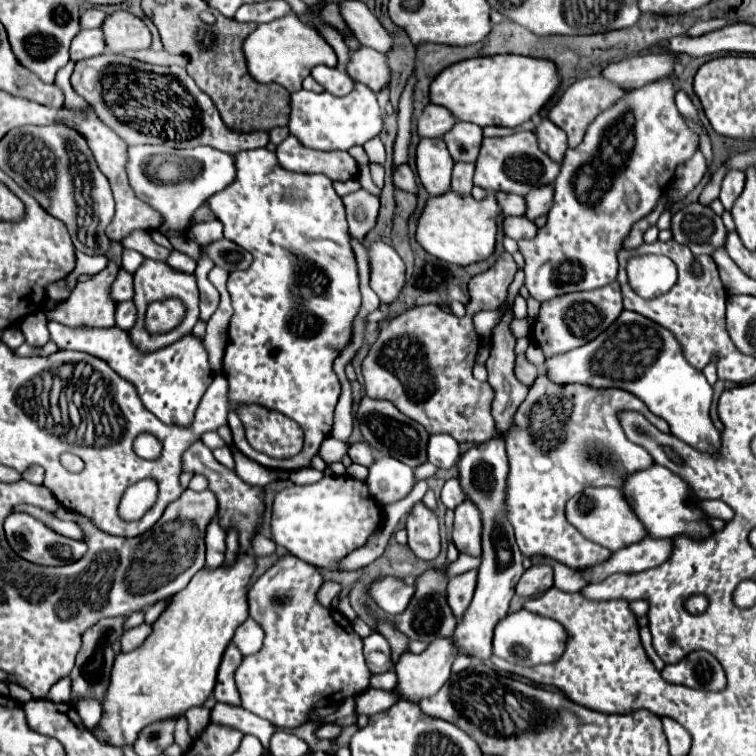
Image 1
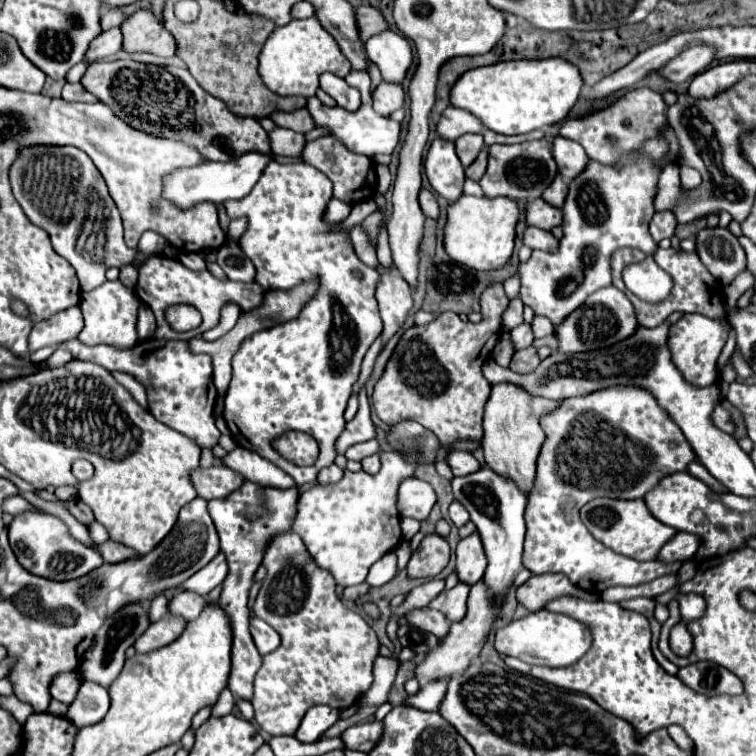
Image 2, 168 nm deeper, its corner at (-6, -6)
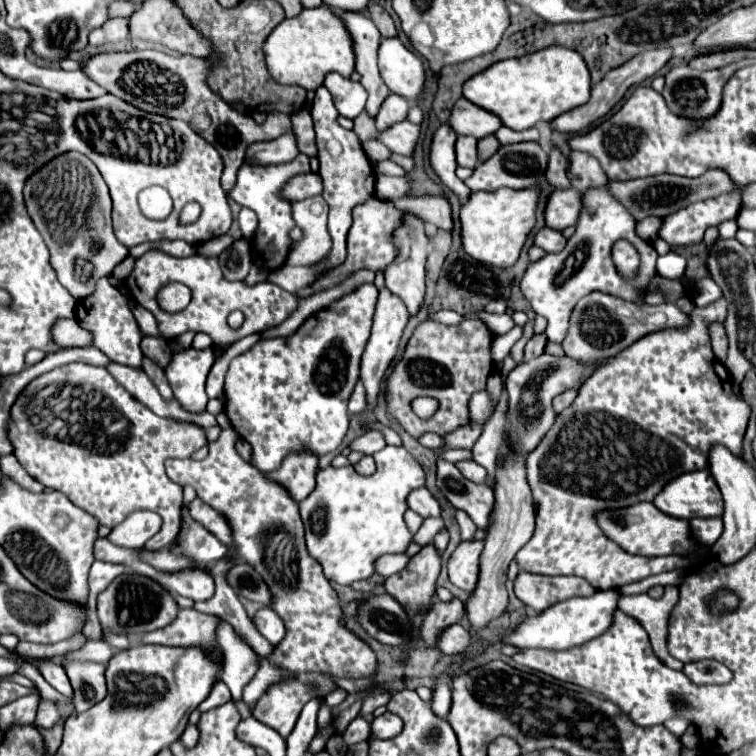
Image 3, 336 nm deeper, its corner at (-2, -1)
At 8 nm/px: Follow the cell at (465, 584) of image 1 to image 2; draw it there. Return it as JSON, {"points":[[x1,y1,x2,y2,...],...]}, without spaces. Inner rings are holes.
{"points":[[458,583,454,589,442,591,436,599,432,599,430,607,442,611,450,621,458,621,466,615,466,601,468,601,470,585,468,583]]}

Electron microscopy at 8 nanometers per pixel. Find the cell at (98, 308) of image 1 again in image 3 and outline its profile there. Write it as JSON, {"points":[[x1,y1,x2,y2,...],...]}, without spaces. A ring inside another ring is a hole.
{"points":[[108,278,98,280,96,292,78,304,76,316,78,316,80,326,94,334,92,346,100,348,108,358,112,358,118,364,124,364,130,368,142,368,142,358,144,358,144,354,140,350,142,332,130,310,130,300,128,300,128,296,124,296,120,292,120,288,112,286]]}

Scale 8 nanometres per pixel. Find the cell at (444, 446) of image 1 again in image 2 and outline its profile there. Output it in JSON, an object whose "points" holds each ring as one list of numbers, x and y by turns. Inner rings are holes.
{"points":[[450,451,446,455,446,463,450,465,454,475,470,475,480,469,480,463,476,461,476,457,468,451]]}

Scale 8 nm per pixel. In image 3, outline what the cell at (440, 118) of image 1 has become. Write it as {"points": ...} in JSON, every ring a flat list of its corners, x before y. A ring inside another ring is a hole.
{"points":[[460,98,454,104,452,116,450,116,450,126,456,130,456,134,484,138,484,136,494,134,498,128,502,128,502,120,496,114,472,104,470,100]]}

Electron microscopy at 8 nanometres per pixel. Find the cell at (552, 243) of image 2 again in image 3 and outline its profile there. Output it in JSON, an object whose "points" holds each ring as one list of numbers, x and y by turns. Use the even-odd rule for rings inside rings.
{"points":[[548,226,542,228,542,230,536,234,536,240,534,240,534,244,540,246,542,250,546,250,546,252,560,252,560,250,564,250,566,242,568,242,568,240,562,236,562,232,550,230]]}

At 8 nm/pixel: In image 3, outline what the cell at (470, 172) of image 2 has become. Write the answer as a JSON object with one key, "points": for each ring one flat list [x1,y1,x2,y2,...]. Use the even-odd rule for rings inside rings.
{"points":[[486,136,482,140,478,140,478,160,484,162,486,158,490,158,492,154,496,154,496,150,500,148,500,142,496,136]]}

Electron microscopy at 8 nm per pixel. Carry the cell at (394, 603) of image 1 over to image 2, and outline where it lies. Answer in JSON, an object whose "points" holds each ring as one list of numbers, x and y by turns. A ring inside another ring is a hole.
{"points":[[422,607,422,609,412,609,406,613,404,617,410,625,420,627,424,631,434,633,438,639,444,639,444,635,448,633,450,623,446,621,446,617,440,611,434,611,430,607]]}

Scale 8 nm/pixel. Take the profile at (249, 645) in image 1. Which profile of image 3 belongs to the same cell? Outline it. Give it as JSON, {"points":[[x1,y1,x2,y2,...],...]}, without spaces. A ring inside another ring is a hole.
{"points":[[264,606,262,610,256,612,254,616,254,626,258,628,258,632,270,642,270,644,278,644,284,636,286,636,286,628,282,618,268,606]]}

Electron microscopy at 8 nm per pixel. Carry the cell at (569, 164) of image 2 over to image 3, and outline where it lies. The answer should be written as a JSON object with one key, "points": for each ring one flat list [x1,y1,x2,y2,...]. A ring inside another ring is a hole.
{"points":[[572,152,570,154,570,166,568,166,568,180,570,186,578,192,590,190,590,186,606,186,608,178,602,170,600,162,584,152]]}

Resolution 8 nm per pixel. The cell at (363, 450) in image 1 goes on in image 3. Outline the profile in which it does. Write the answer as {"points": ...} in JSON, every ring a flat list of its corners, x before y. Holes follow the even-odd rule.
{"points":[[364,456,358,464,354,464,354,470,356,470,358,474,362,474,362,476,370,476,370,474,374,474,374,470,376,470,374,458,372,458,372,456]]}

